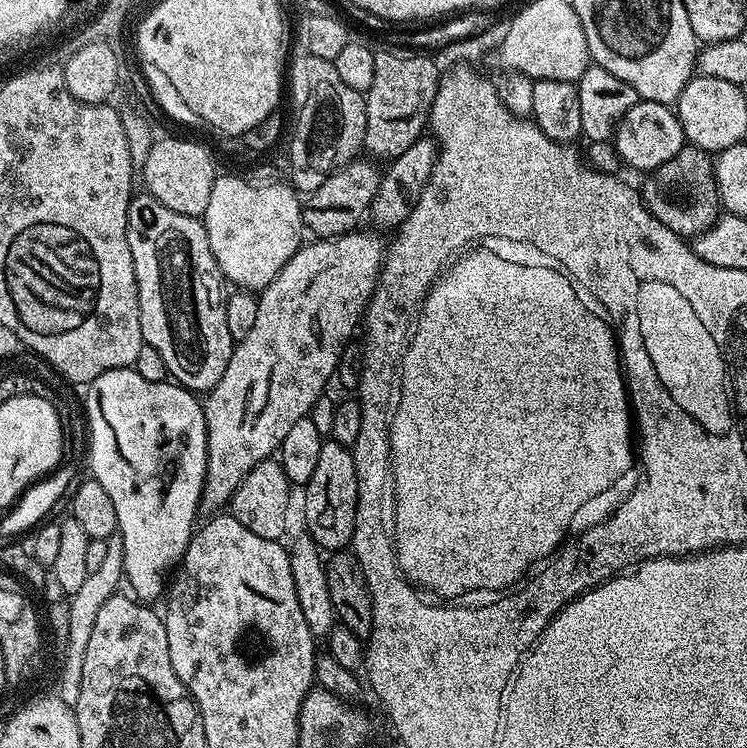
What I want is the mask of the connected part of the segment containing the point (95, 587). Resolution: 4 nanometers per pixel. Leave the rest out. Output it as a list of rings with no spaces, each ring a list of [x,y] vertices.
[[[115,532],[106,540],[105,561],[100,569],[89,573],[86,581],[82,582],[81,589],[69,597],[70,604],[70,631],[67,634],[67,642],[62,646],[62,662],[57,666],[56,684],[54,694],[61,698],[62,702],[75,707],[78,702],[79,691],[82,684],[82,665],[86,658],[87,643],[90,642],[91,631],[94,630],[94,621],[106,599],[119,591],[119,584],[124,578],[125,546],[122,544],[122,536]]]

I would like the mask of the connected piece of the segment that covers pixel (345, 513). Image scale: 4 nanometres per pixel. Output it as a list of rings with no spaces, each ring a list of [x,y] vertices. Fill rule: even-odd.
[[[325,439],[318,457],[318,467],[310,474],[310,482],[303,485],[304,492],[304,524],[308,527],[307,535],[320,550],[331,554],[347,549],[354,534],[354,518],[358,510],[358,474],[354,474],[354,458],[349,445],[340,444],[337,440]]]

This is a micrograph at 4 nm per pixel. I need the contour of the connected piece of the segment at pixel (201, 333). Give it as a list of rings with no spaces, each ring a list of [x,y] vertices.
[[[136,194],[128,207],[128,241],[134,258],[144,342],[158,350],[167,375],[181,388],[197,394],[211,392],[218,378],[226,374],[234,341],[230,326],[226,326],[226,281],[220,275],[218,262],[214,262],[203,219],[178,214],[152,196]]]

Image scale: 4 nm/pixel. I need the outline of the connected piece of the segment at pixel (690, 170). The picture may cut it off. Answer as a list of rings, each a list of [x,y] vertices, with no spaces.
[[[691,146],[678,150],[678,154],[674,154],[674,158],[670,158],[670,162],[662,162],[662,166],[655,168],[645,179],[648,181],[645,182],[644,188],[642,187],[644,205],[648,207],[648,212],[654,214],[654,218],[658,218],[658,222],[662,222],[662,226],[674,230],[674,234],[685,238],[701,236],[722,212],[720,199],[716,193],[716,181],[712,179],[713,163],[713,157],[709,153]]]

